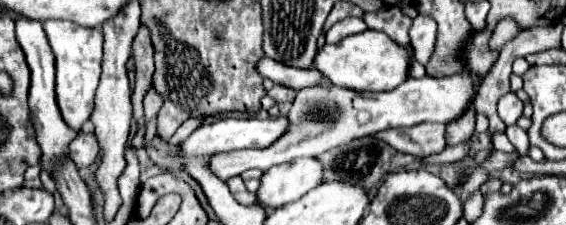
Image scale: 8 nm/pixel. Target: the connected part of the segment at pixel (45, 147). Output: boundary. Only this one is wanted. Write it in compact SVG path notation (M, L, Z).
M18 17L16 21L16 39L26 55L26 61L28 61L28 67L30 67L30 75L32 75L32 81L30 81L30 97L28 97L28 105L30 105L30 119L32 119L32 125L36 129L36 141L42 149L42 169L51 173L58 165L62 163L62 157L69 156L69 144L72 143L72 139L76 137L76 131L72 131L62 115L60 115L60 109L56 107L56 81L54 81L54 55L52 55L52 49L50 49L50 43L46 39L46 33L42 29L42 23L36 23L36 21L30 21L26 17Z

